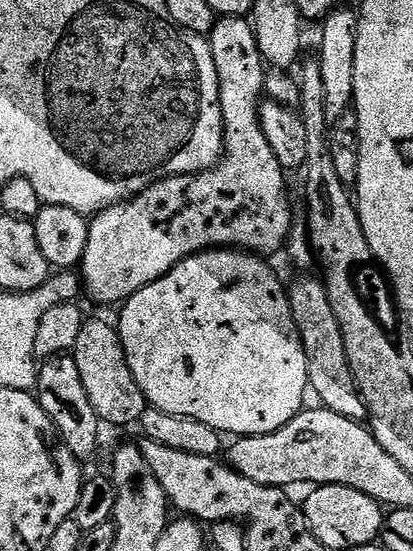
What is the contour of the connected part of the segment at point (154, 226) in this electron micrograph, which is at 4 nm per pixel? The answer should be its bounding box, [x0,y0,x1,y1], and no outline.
[81,17,293,304]

